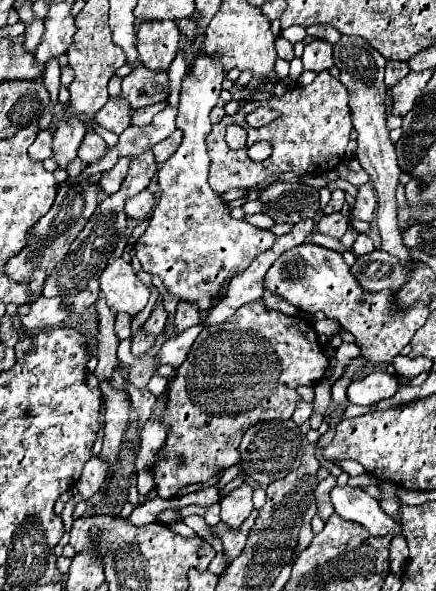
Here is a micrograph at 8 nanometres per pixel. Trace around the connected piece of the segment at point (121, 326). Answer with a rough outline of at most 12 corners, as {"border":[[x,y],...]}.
{"border":[[117,314],[115,334],[119,340],[131,334],[131,316]]}

